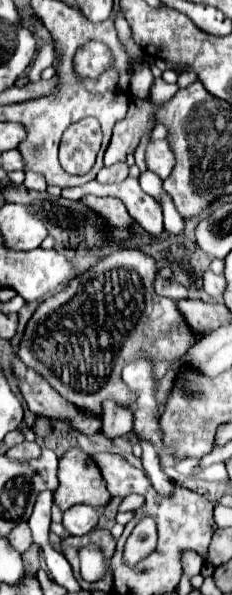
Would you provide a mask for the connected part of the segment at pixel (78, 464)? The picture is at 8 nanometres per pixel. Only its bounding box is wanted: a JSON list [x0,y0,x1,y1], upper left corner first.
[53,448,109,512]

